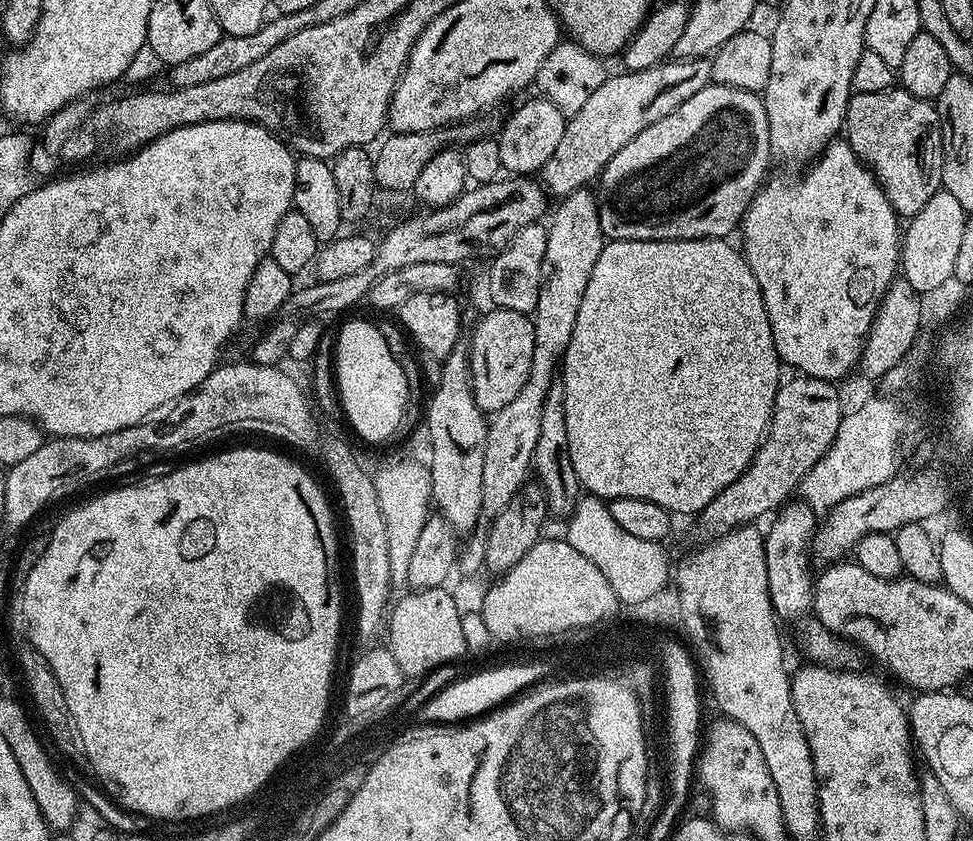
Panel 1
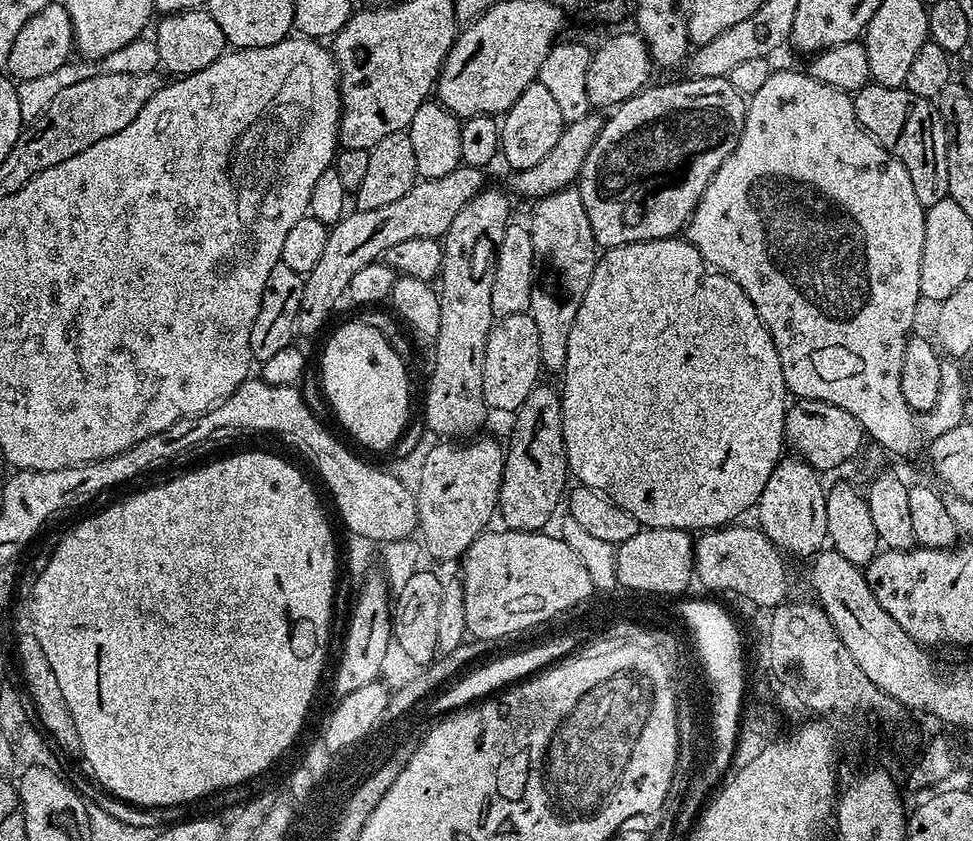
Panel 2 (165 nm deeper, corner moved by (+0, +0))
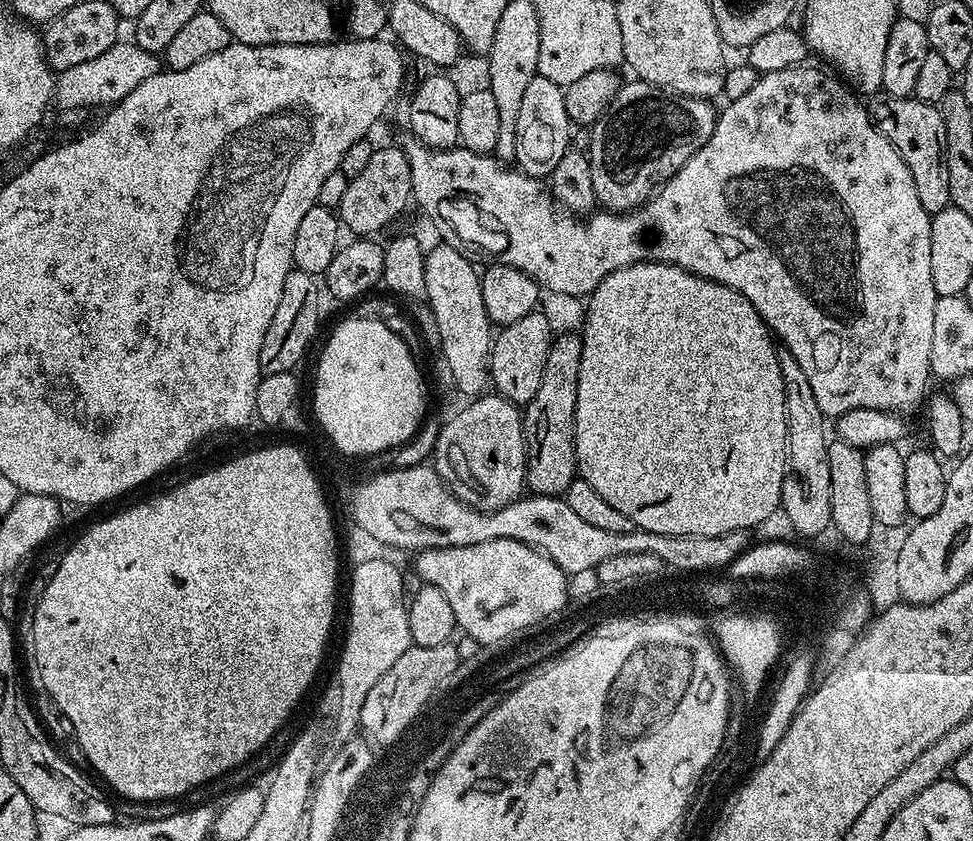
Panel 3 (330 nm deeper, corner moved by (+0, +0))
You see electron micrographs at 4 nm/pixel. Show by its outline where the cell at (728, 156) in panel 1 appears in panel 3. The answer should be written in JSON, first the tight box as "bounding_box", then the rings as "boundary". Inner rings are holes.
{"bounding_box":[586,79,717,212],"boundary":[[[633,79],[632,84],[625,83],[616,92],[616,97],[612,99],[603,116],[591,125],[592,145],[586,148],[588,161],[590,162],[590,178],[594,178],[594,194],[596,195],[596,203],[601,209],[610,212],[630,212],[633,208],[639,208],[641,204],[648,201],[648,197],[653,192],[659,189],[661,184],[664,184],[674,174],[678,174],[678,170],[682,170],[682,166],[686,166],[686,162],[690,162],[690,158],[694,158],[694,154],[698,150],[702,150],[702,146],[706,146],[706,142],[714,134],[714,126],[716,125],[717,109],[712,109],[713,106],[706,100],[695,100],[693,96],[677,96],[669,94],[663,88],[655,88],[653,84],[645,84],[644,81]]]}

